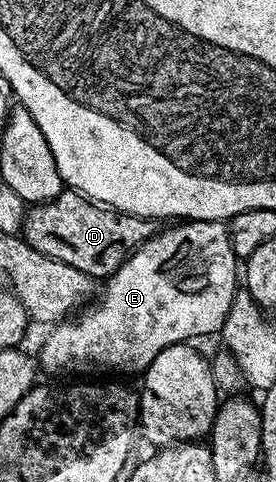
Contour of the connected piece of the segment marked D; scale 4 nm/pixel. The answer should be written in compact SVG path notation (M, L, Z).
M65 188L61 194L50 202L33 205L24 215L22 237L24 241L38 252L50 256L54 260L62 260L62 264L70 264L70 268L78 268L97 280L107 280L126 259L146 240L150 240L158 232L158 226L151 218L134 216L110 206L101 206L91 198L71 188Z

